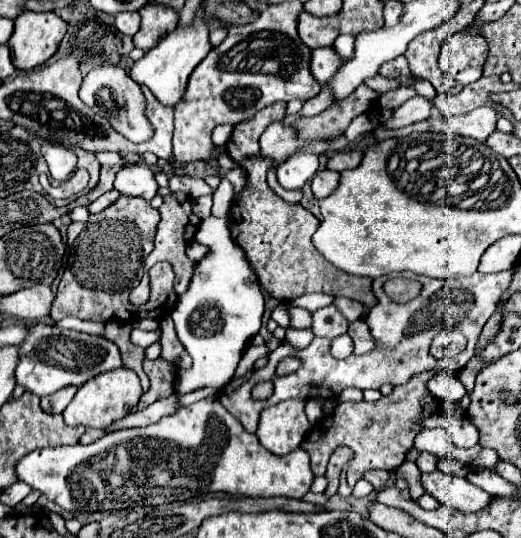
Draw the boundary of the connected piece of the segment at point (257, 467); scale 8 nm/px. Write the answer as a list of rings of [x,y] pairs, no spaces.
[[[210,396],[196,404],[184,406],[176,414],[162,418],[156,424],[144,428],[126,428],[118,432],[110,432],[94,444],[76,444],[76,446],[58,446],[58,448],[42,448],[34,450],[28,456],[20,458],[16,464],[18,480],[24,480],[34,490],[46,494],[52,502],[56,502],[62,510],[68,512],[100,512],[102,508],[108,512],[132,510],[136,506],[158,506],[170,504],[174,500],[190,500],[210,490],[212,492],[228,492],[242,496],[286,496],[286,498],[302,498],[314,480],[310,470],[308,454],[298,448],[288,456],[270,454],[256,438],[242,428],[242,424],[228,414],[228,410],[218,402],[218,396]]]

